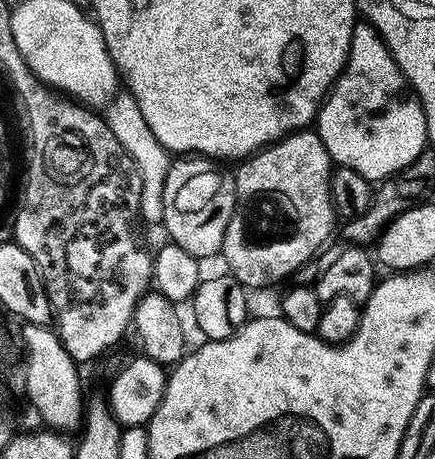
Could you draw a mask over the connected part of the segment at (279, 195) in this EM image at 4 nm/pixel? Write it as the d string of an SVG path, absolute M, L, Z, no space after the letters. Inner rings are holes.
M302 131L292 133L290 137L284 137L283 140L276 141L268 149L263 149L260 153L253 154L252 157L240 162L238 169L241 170L236 170L235 173L237 179L237 206L235 207L235 215L231 219L231 227L227 227L227 239L224 240L222 256L229 267L227 269L230 275L236 278L245 288L254 291L254 289L275 285L291 275L296 276L305 265L310 264L315 259L313 257L324 247L325 243L332 239L333 228L336 227L337 229L339 225L337 206L333 204L333 174L335 166L321 136L315 131Z

